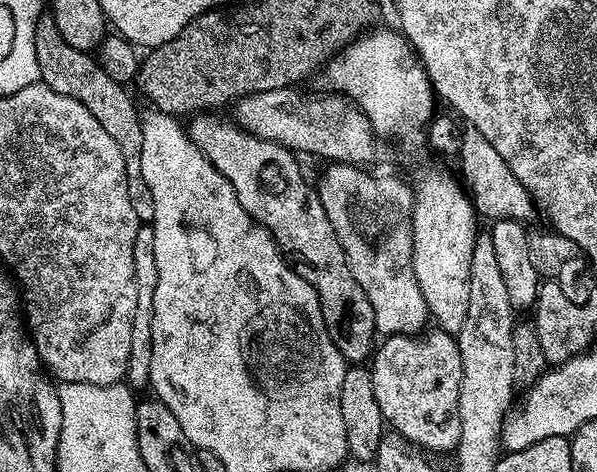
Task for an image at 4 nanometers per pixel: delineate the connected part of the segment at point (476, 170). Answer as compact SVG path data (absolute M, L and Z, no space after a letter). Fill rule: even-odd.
M472 128L465 130L462 137L462 173L461 180L470 194L470 200L474 202L474 208L483 218L489 219L512 219L523 223L530 223L536 214L534 200L530 197L530 192L512 175L512 167L500 159L500 154L480 131Z

